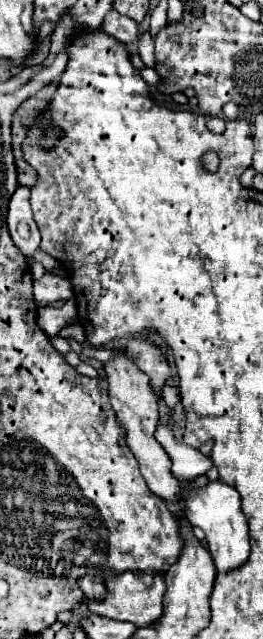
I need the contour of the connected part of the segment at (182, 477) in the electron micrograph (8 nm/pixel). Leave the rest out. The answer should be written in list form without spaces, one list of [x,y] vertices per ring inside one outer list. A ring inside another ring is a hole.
[[[159,426],[155,432],[155,438],[165,448],[165,452],[169,454],[169,458],[173,462],[173,466],[171,466],[173,476],[181,484],[193,480],[195,476],[207,474],[207,470],[213,466],[211,460],[205,454],[201,454],[197,448],[191,448],[183,442],[177,442],[173,438],[173,432],[167,426]]]

